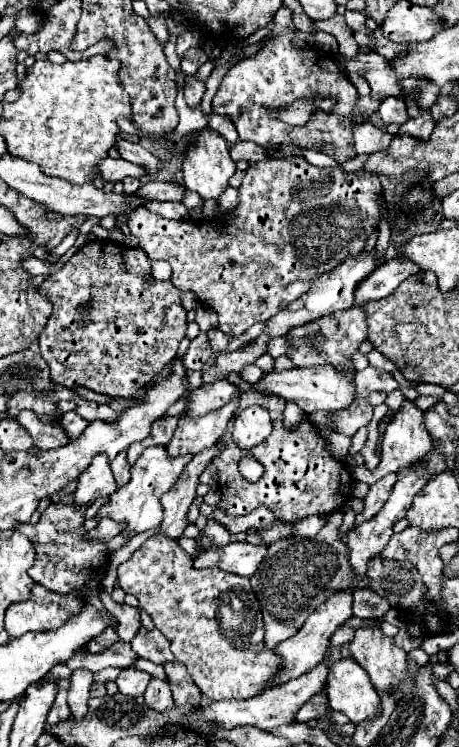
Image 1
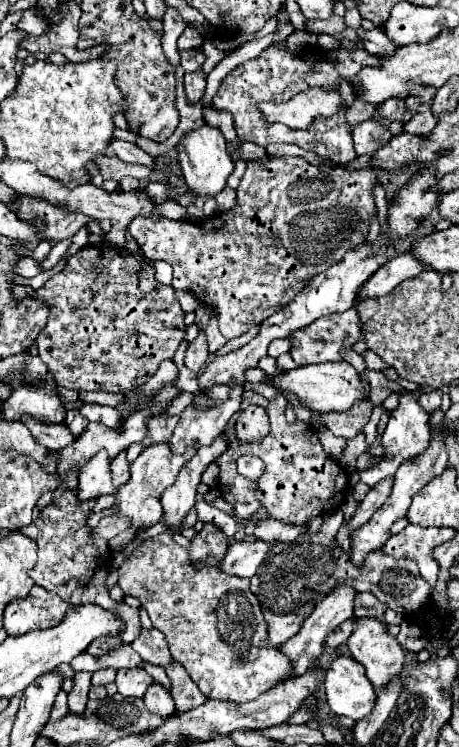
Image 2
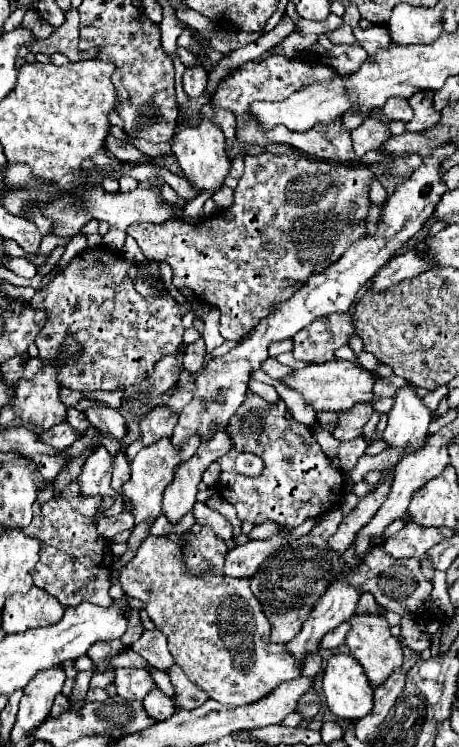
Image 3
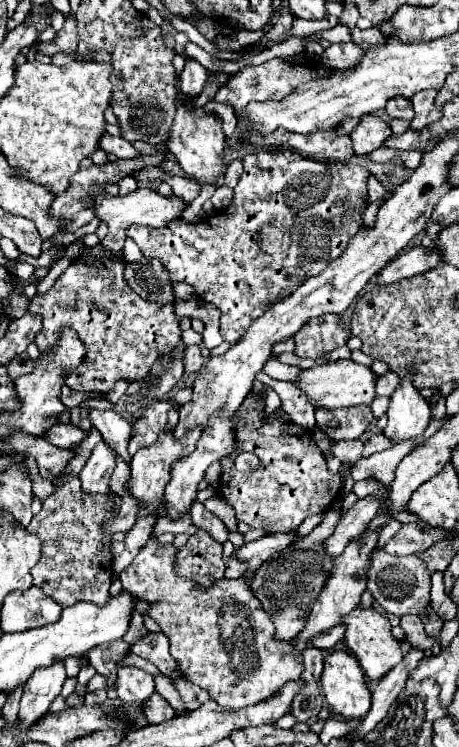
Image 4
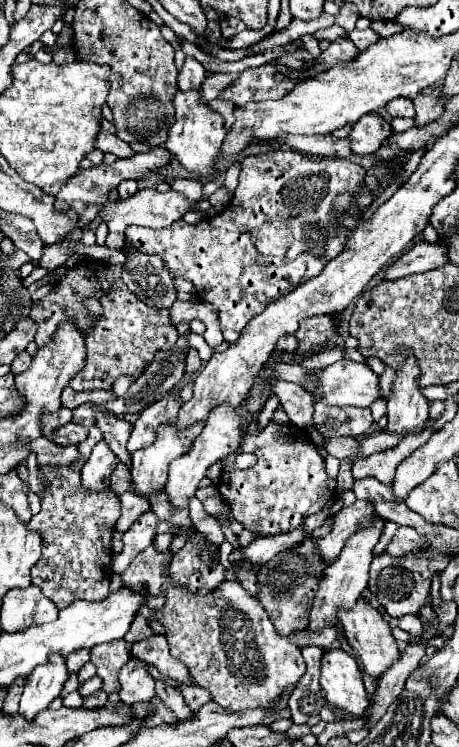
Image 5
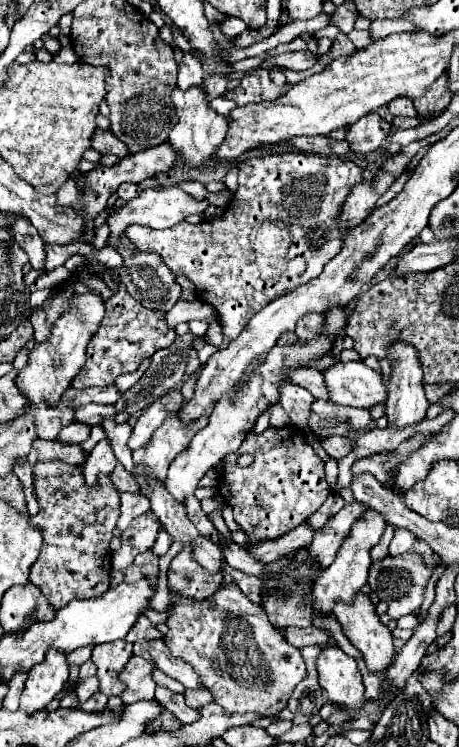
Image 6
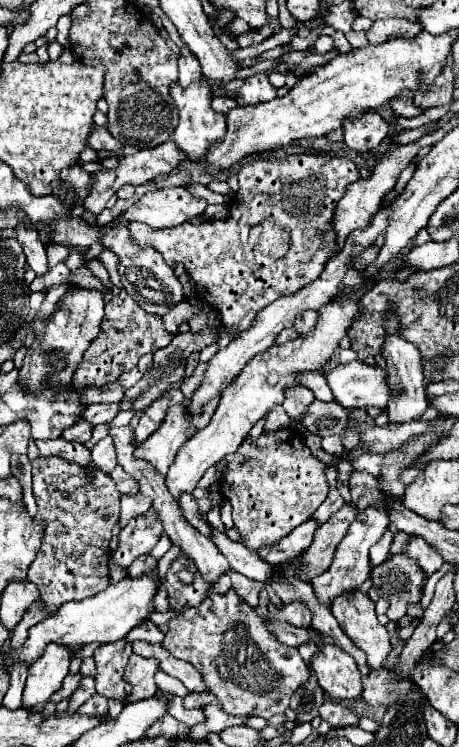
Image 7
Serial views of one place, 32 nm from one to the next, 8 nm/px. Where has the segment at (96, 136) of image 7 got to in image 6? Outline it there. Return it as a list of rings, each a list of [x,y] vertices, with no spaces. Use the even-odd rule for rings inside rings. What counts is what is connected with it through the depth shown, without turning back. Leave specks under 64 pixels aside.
[[[96,128],[96,132],[92,134],[92,148],[98,150],[100,154],[114,154],[118,158],[128,156],[128,148],[124,142],[120,142],[112,132]]]

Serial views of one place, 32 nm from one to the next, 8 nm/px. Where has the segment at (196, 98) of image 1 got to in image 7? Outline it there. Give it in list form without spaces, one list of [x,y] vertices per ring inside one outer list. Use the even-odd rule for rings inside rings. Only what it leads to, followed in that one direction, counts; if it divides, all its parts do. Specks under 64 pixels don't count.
[[[180,48],[180,58],[178,58],[178,80],[180,80],[180,84],[188,86],[190,82],[198,80],[200,76],[202,76],[202,72],[200,72],[198,60],[186,48]]]

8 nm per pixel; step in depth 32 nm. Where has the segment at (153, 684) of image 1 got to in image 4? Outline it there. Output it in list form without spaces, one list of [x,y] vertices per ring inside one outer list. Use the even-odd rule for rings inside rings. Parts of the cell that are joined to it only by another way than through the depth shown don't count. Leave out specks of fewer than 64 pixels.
[[[154,692],[154,696],[150,696],[150,700],[146,700],[144,704],[148,704],[148,712],[144,712],[144,714],[146,714],[146,720],[150,726],[170,720],[174,716],[174,710],[168,706],[168,702],[158,692]]]

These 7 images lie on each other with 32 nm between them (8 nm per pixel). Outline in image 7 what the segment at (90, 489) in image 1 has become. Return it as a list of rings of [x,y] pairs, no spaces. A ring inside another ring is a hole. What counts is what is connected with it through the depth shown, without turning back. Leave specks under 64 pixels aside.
[[[112,436],[100,440],[94,448],[92,448],[92,462],[94,466],[90,466],[90,470],[104,470],[104,472],[112,472],[112,468],[118,464],[116,462],[116,452],[114,452],[114,442]]]

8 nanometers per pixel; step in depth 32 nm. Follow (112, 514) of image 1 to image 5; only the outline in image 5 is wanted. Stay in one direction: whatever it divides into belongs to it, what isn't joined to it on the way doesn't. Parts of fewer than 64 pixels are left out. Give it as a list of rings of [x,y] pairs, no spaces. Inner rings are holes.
[[[204,422],[192,424],[186,430],[178,430],[176,424],[162,424],[156,430],[156,440],[150,446],[146,446],[142,450],[136,450],[132,454],[132,482],[136,486],[136,494],[148,498],[152,492],[162,490],[164,484],[166,484],[166,478],[168,478],[170,462],[176,456],[182,456],[184,452],[188,452],[188,448],[192,446],[192,438],[196,438],[202,432],[202,428],[204,428]]]

